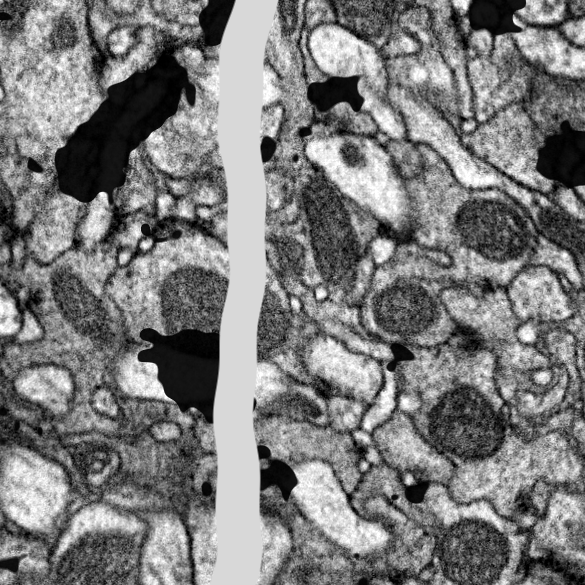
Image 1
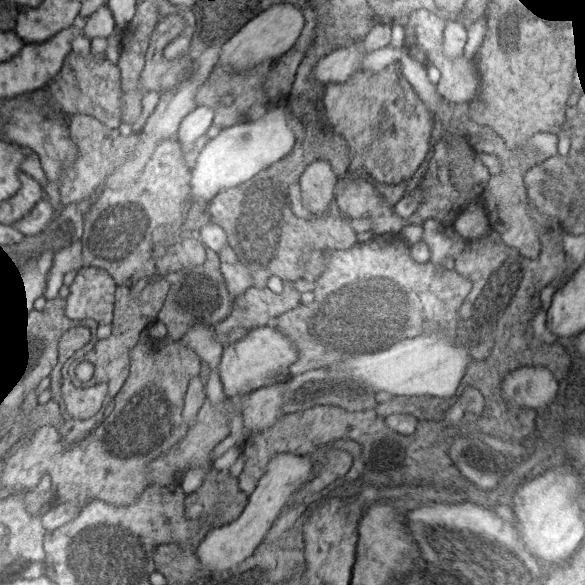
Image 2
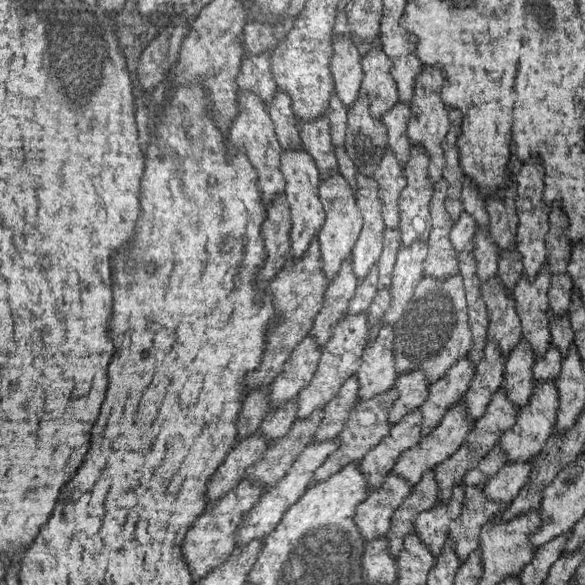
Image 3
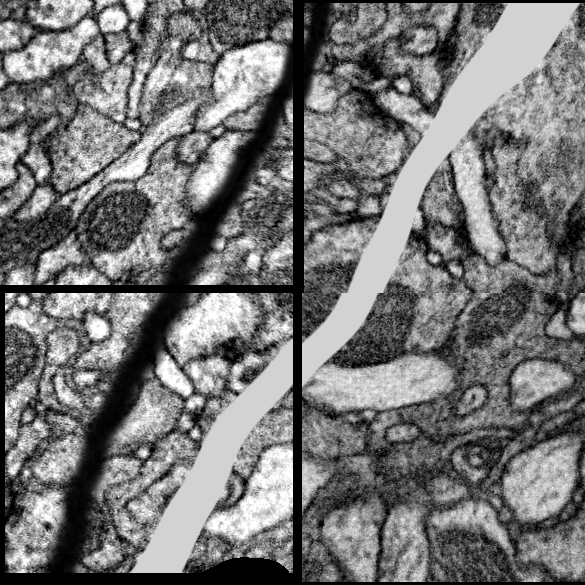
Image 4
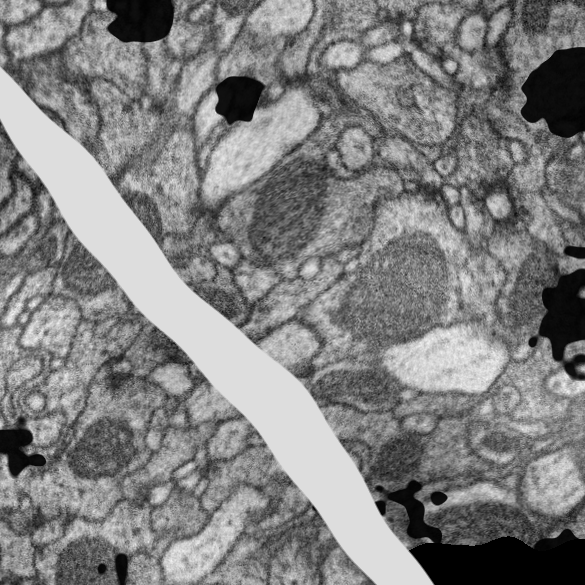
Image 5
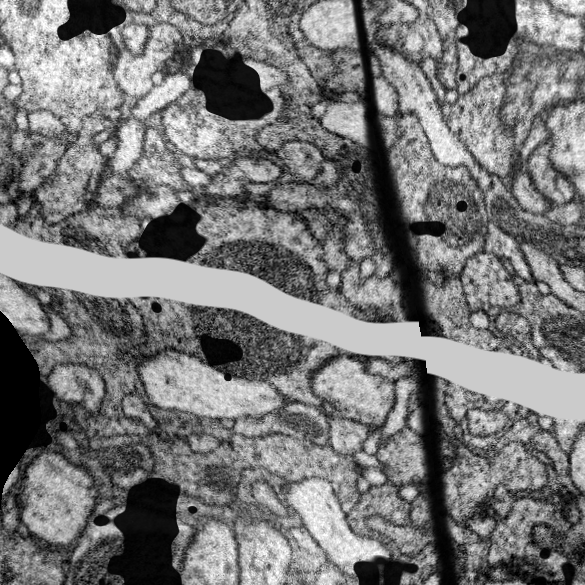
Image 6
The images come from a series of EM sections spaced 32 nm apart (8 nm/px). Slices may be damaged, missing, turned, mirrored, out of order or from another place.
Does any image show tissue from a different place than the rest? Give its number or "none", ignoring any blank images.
3

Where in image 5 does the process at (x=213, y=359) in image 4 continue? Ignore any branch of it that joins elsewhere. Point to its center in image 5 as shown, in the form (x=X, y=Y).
(x=229, y=439)

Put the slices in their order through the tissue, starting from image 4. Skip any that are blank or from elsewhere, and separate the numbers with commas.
4, 1, 6, 2, 5

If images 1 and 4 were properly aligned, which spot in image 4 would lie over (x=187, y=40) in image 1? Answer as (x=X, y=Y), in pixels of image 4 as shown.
(x=347, y=58)

